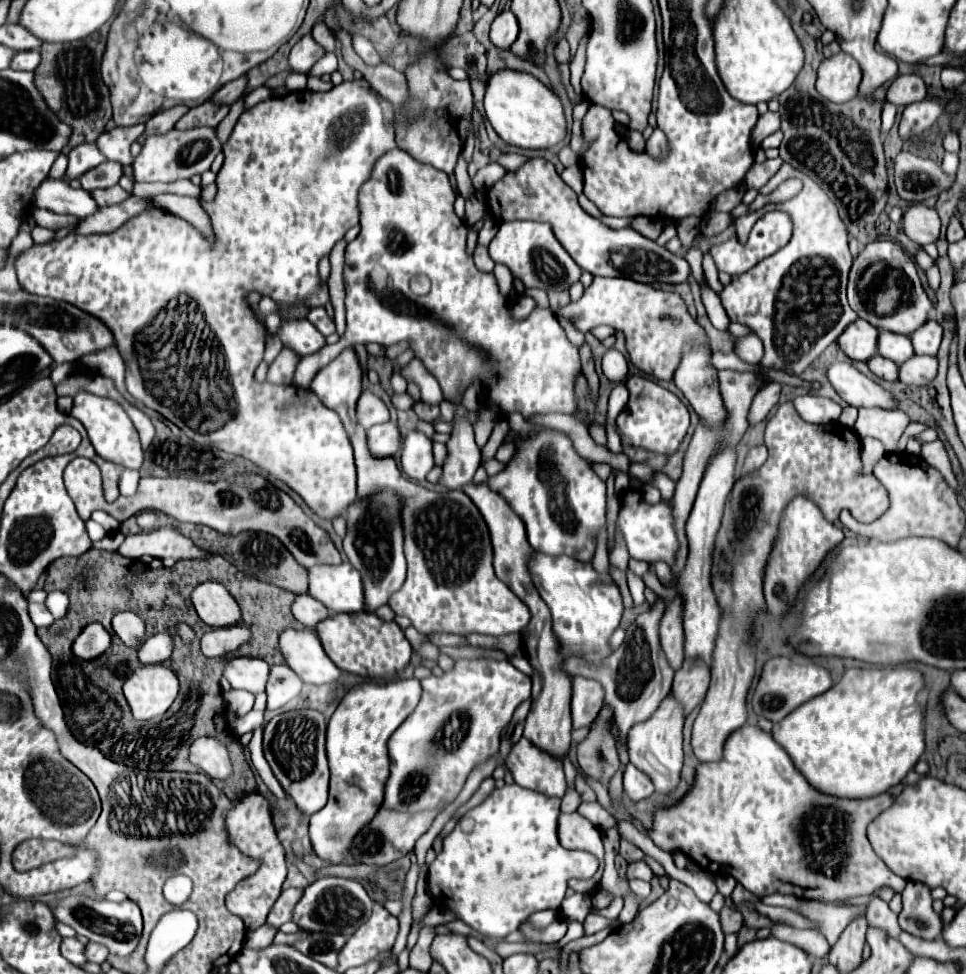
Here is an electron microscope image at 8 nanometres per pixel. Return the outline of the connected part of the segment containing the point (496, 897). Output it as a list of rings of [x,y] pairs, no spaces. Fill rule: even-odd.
[[[516,783],[496,789],[478,809],[470,809],[452,833],[444,837],[442,853],[428,867],[428,889],[434,905],[452,911],[456,919],[470,925],[490,951],[516,931],[530,913],[558,909],[570,879],[592,879],[598,871],[598,859],[592,853],[568,851],[558,843],[558,817],[560,799],[556,797],[542,797],[542,793],[526,791]],[[462,825],[470,825],[470,829],[464,831]]]

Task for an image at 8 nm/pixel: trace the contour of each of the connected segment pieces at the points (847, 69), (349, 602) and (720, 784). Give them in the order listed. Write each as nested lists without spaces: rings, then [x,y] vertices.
[[[842,51],[824,59],[818,69],[816,89],[818,93],[832,103],[846,103],[856,97],[862,81],[862,69],[858,61]]]
[[[346,561],[340,565],[318,565],[308,569],[308,593],[334,613],[364,611],[364,585],[360,573]]]
[[[744,725],[744,729],[738,729],[732,733],[732,737],[728,737],[726,741],[726,749],[724,749],[724,757],[718,763],[700,763],[698,765],[698,775],[696,775],[696,783],[694,789],[672,809],[664,809],[664,811],[656,811],[654,815],[654,827],[650,829],[648,837],[664,851],[682,851],[684,855],[688,855],[690,859],[694,859],[704,871],[712,873],[712,875],[732,875],[738,883],[742,883],[748,891],[752,891],[754,895],[772,895],[774,891],[782,891],[782,887],[776,887],[776,879],[784,881],[788,885],[792,885],[792,893],[794,897],[800,899],[816,899],[816,901],[824,901],[824,903],[834,903],[834,905],[842,905],[846,899],[852,897],[860,897],[860,895],[872,895],[878,887],[888,885],[892,887],[896,893],[902,893],[906,887],[906,879],[894,875],[884,861],[872,851],[868,839],[866,839],[866,827],[872,819],[876,819],[882,811],[886,811],[888,807],[892,807],[894,797],[890,793],[880,793],[876,797],[868,797],[868,799],[842,799],[842,797],[832,797],[826,793],[820,793],[818,789],[814,789],[806,777],[802,777],[802,773],[796,769],[796,765],[792,763],[790,755],[772,739],[770,733],[762,731],[760,727],[752,727],[752,725]]]

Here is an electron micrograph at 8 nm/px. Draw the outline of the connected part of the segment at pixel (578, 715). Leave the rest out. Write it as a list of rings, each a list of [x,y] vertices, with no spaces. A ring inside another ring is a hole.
[[[572,677],[572,717],[576,729],[588,727],[604,705],[604,689],[598,681],[586,677]]]

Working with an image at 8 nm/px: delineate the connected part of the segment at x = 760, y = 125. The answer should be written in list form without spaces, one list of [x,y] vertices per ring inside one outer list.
[[[768,111],[768,113],[760,115],[756,127],[752,129],[752,143],[754,143],[754,147],[760,147],[760,143],[762,143],[768,135],[776,133],[778,129],[780,129],[780,113],[770,113],[770,111]]]

